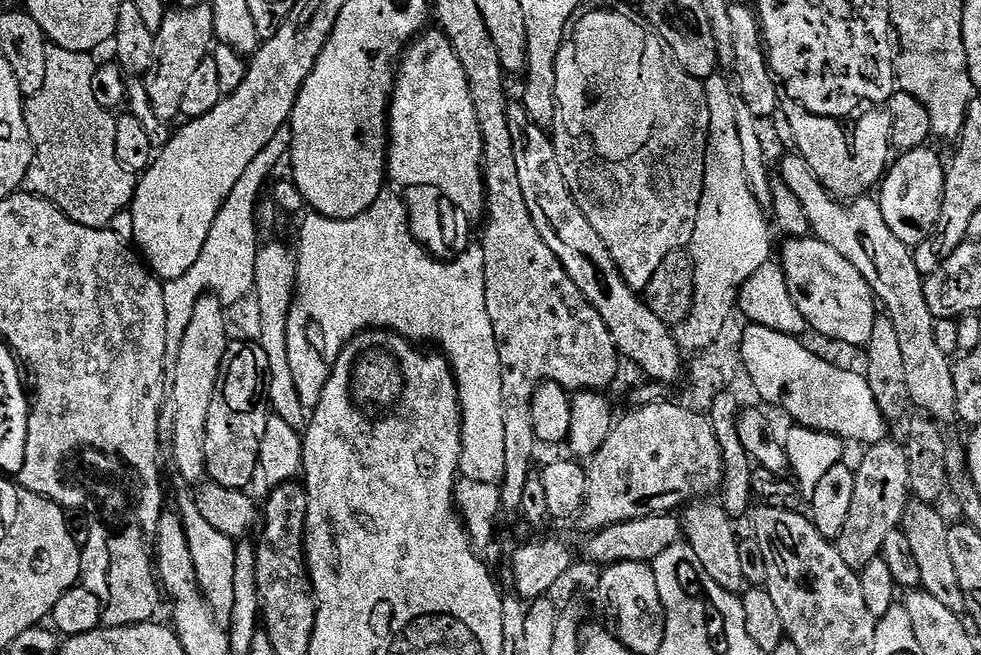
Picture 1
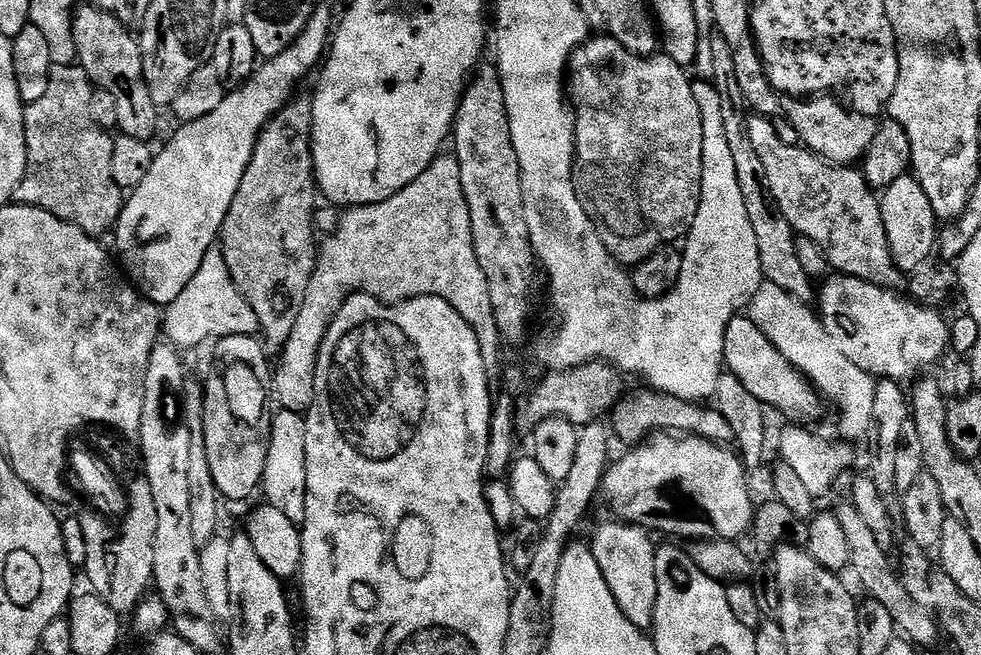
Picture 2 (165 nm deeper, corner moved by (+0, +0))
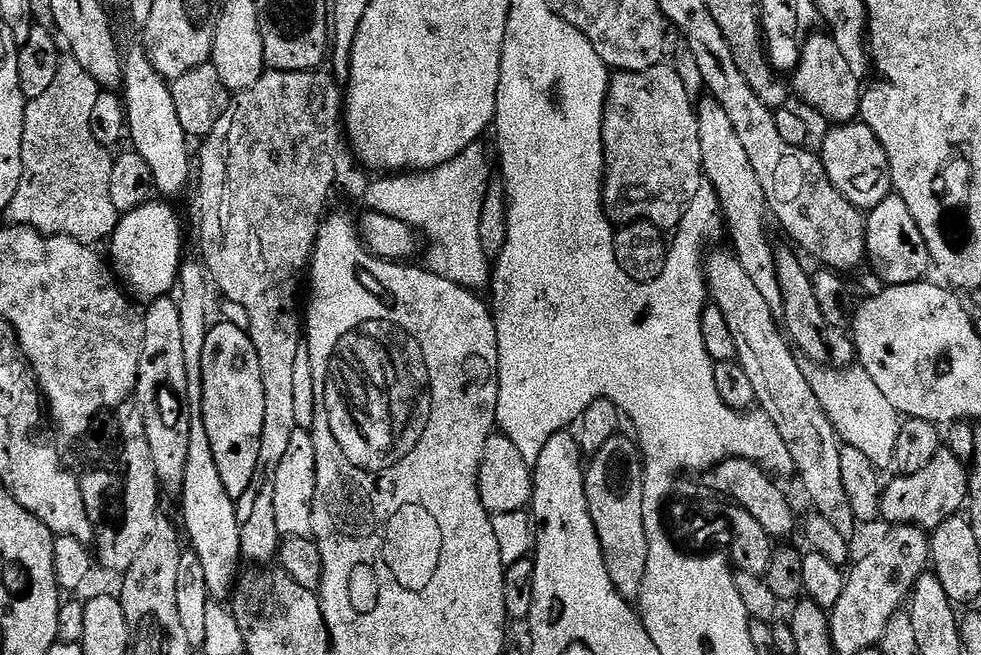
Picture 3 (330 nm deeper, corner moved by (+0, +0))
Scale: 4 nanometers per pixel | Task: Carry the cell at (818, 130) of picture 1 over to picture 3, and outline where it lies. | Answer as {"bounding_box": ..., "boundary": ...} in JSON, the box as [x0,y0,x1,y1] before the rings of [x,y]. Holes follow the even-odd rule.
{"bounding_box":[790,35,862,125],"boundary":[[[831,35],[812,36],[807,41],[803,41],[800,49],[800,62],[796,65],[790,76],[790,88],[793,93],[796,92],[813,108],[816,112],[821,112],[826,119],[832,120],[833,125],[850,124],[859,117],[860,98],[862,95],[862,83],[856,77],[856,72],[852,69],[852,64],[848,61],[849,53],[845,49],[836,45],[835,39]]]}

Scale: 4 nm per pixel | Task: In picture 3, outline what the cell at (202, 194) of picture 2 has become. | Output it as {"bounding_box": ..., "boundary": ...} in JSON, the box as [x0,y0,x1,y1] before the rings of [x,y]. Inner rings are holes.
{"bounding_box":[110,202,186,302],"boundary":[[[149,202],[132,212],[123,213],[110,237],[110,264],[119,283],[130,292],[132,288],[131,295],[143,302],[165,299],[171,293],[168,291],[177,287],[180,266],[186,256],[184,232],[180,229],[180,220],[175,210],[168,205],[171,203],[156,203]]]}

